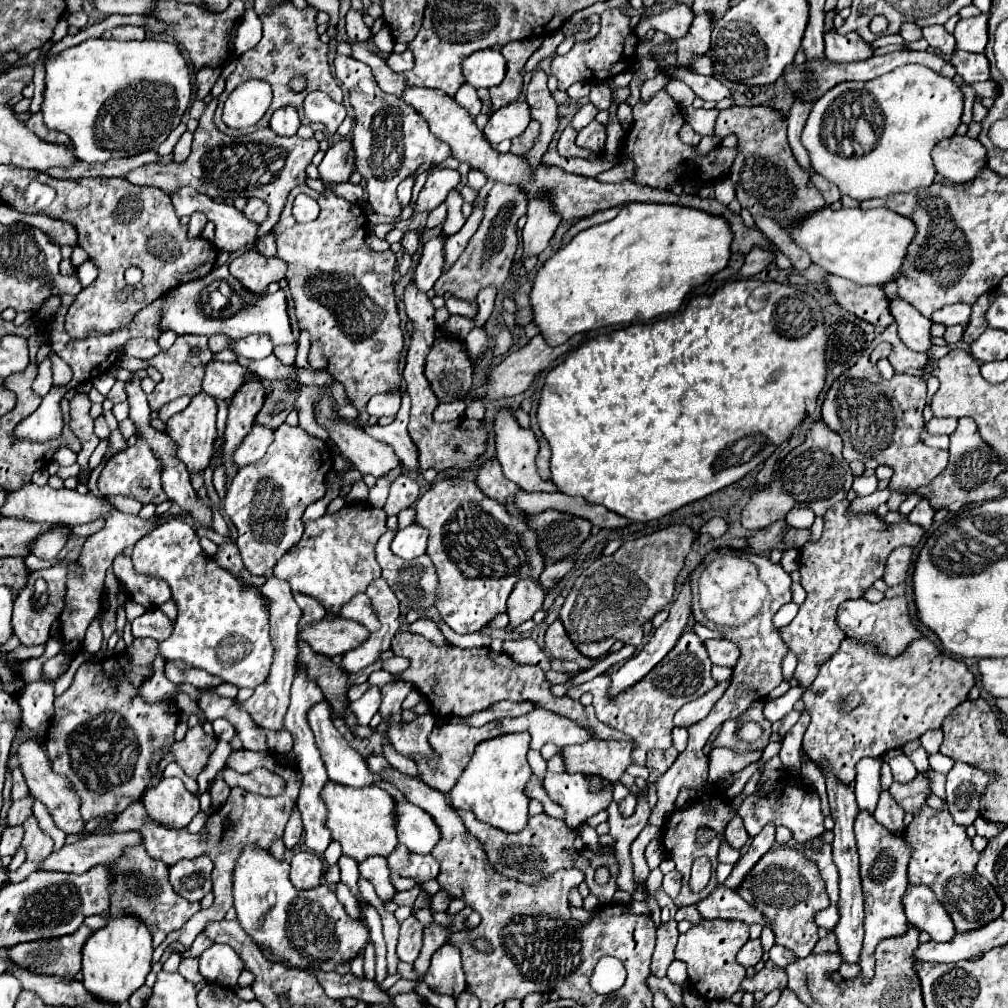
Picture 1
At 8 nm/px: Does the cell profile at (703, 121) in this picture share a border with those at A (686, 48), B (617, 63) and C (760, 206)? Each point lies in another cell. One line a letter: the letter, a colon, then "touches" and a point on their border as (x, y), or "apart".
A: apart
B: apart
C: touches (715, 122)

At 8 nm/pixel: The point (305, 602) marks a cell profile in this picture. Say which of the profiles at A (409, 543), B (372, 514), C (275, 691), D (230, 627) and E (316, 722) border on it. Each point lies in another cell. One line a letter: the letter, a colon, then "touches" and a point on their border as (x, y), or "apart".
A: apart
B: touches (314, 599)
C: touches (298, 607)
D: apart
E: apart

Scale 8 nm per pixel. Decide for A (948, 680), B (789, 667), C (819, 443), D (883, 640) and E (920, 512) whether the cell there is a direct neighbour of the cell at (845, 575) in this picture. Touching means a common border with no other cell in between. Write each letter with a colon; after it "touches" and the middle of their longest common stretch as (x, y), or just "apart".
A: touches (825, 662)
B: touches (797, 661)
C: touches (833, 505)
D: touches (836, 613)
E: touches (915, 524)

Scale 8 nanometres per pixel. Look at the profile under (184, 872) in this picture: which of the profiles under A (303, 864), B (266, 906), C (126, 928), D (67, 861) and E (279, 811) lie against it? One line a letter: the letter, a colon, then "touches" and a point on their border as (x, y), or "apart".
A: apart
B: apart
C: apart
D: apart
E: touches (197, 857)

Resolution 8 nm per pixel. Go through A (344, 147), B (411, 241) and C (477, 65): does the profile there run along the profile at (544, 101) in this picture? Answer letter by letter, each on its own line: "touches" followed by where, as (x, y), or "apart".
A: apart
B: apart
C: apart

